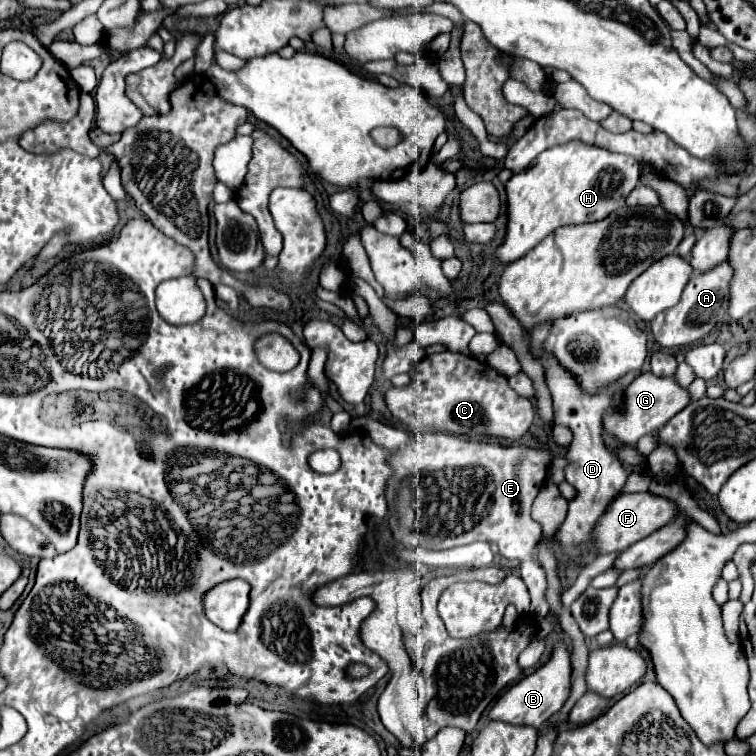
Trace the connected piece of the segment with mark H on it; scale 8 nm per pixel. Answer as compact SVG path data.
M571 141L543 151L525 171L505 183L507 193L507 235L493 251L499 263L511 263L531 251L549 233L565 225L601 221L625 205L627 195L639 185L639 163L629 155Z

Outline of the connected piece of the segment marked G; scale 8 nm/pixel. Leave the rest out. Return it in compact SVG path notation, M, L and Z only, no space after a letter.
M643 373L625 389L625 409L623 413L607 411L603 423L605 431L611 433L617 441L635 445L643 435L661 429L671 417L683 411L691 403L691 393L683 389L673 377L655 377L651 373Z

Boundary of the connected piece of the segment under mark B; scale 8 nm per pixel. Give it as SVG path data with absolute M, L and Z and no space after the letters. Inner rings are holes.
M559 643L553 649L551 659L541 669L523 677L519 683L509 687L497 699L497 703L489 711L489 719L511 723L511 725L529 725L539 729L553 713L557 713L563 707L563 703L569 697L569 689L571 689L571 659L569 657L571 657L569 649L563 643Z

